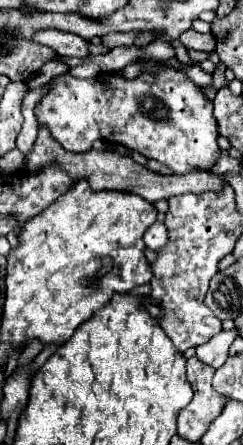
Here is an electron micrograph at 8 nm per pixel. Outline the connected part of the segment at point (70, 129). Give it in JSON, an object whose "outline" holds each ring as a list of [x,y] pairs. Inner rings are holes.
{"outline":[[[164,69],[134,81],[124,81],[112,73],[90,79],[74,79],[66,73],[50,83],[50,93],[34,111],[38,123],[46,123],[66,151],[82,153],[92,147],[92,141],[104,139],[156,159],[176,175],[208,171],[220,159],[212,101],[180,71]]]}

